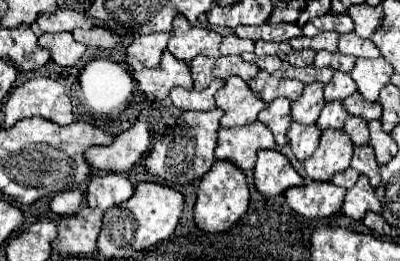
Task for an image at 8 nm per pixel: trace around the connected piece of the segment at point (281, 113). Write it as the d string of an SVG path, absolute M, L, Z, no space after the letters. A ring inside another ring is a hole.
M281 97L281 99L271 101L271 103L259 113L259 121L273 131L277 145L287 145L287 135L285 135L285 131L287 131L289 125L291 125L289 109L291 109L291 101L285 101L285 97Z

